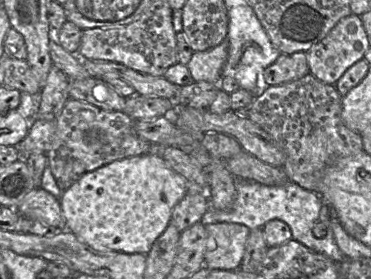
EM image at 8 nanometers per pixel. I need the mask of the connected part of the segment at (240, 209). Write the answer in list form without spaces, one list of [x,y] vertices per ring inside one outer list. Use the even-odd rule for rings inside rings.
[[[234,177],[234,186],[237,198],[232,208],[227,211],[220,211],[209,206],[203,216],[204,223],[232,222],[243,224],[253,230],[263,228],[271,220],[279,219],[290,227],[292,239],[302,243],[307,248],[329,257],[335,262],[343,262],[349,258],[339,249],[331,225],[328,226],[327,231],[325,230],[325,236],[322,238],[313,235],[312,227],[318,221],[320,210],[324,206],[324,200],[314,191],[307,190],[291,181],[283,185],[267,186],[236,177]]]

